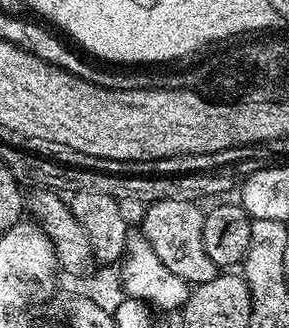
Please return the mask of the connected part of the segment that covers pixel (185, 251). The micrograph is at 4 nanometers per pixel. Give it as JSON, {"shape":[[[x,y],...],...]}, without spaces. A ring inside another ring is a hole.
{"shape":[[[155,201],[144,209],[145,217],[141,220],[140,231],[145,240],[151,246],[154,256],[157,257],[157,263],[161,267],[171,270],[179,278],[183,278],[186,285],[196,286],[203,282],[211,282],[211,278],[219,275],[219,269],[211,258],[207,258],[207,250],[203,250],[203,222],[205,221],[205,212],[200,203],[191,201]]]}

